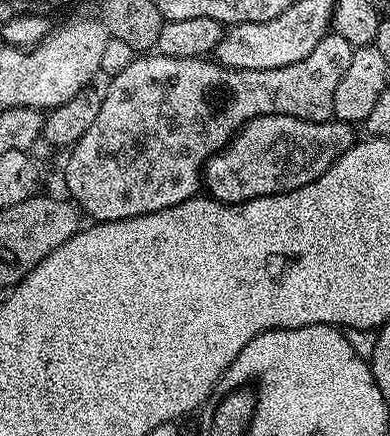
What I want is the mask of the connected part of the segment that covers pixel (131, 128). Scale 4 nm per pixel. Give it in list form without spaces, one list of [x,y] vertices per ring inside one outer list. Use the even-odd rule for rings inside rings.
[[[331,32],[324,36],[324,40],[320,40],[320,44],[316,44],[316,48],[312,48],[312,52],[308,52],[308,56],[304,56],[304,60],[296,60],[296,64],[288,64],[284,68],[228,70],[226,67],[218,65],[217,61],[206,58],[177,58],[176,56],[164,56],[157,52],[150,52],[145,56],[135,56],[132,64],[128,64],[128,68],[124,68],[124,72],[113,75],[109,79],[110,87],[102,94],[100,113],[96,116],[92,128],[88,128],[88,132],[84,132],[84,136],[80,136],[78,143],[69,151],[70,159],[66,162],[67,192],[65,191],[69,201],[73,202],[85,217],[87,214],[94,222],[115,222],[125,218],[144,216],[188,201],[199,193],[200,187],[203,185],[202,172],[206,161],[217,150],[223,150],[248,120],[259,118],[261,114],[287,114],[297,118],[307,118],[313,122],[331,121],[334,118],[336,87],[340,85],[340,80],[344,77],[344,71],[347,70],[348,63],[352,60],[353,51],[354,47],[348,44],[348,40],[344,40],[344,36]],[[222,89],[226,89],[226,99],[223,100],[222,106],[214,107],[214,90]]]

